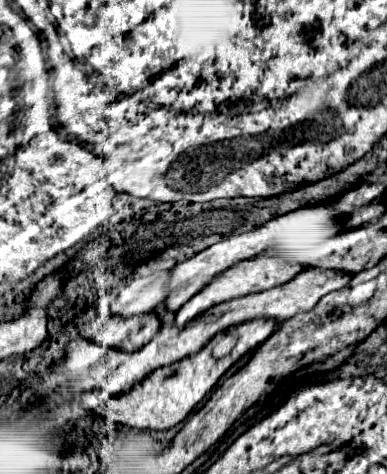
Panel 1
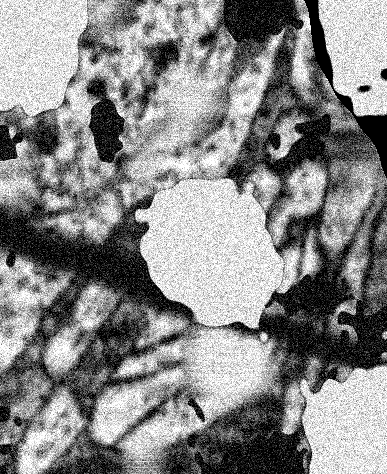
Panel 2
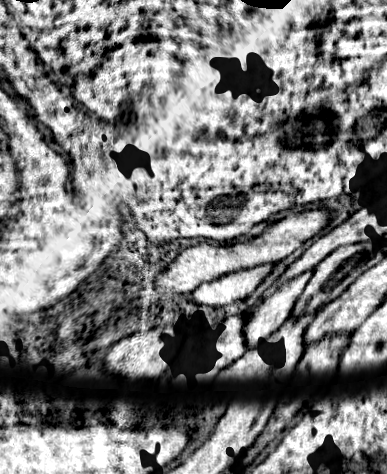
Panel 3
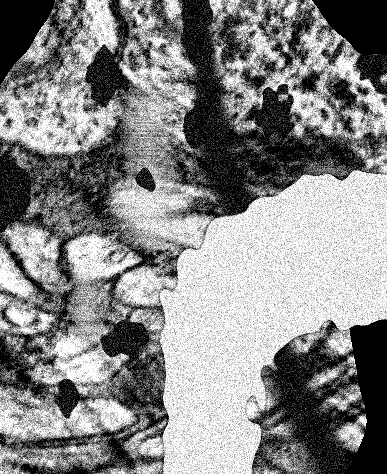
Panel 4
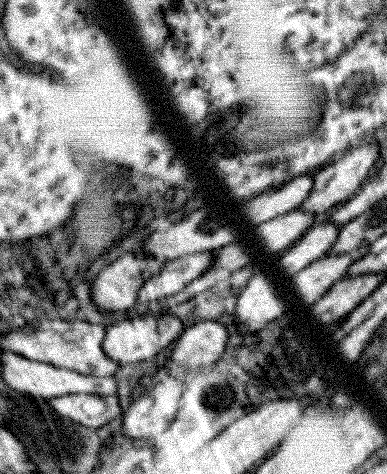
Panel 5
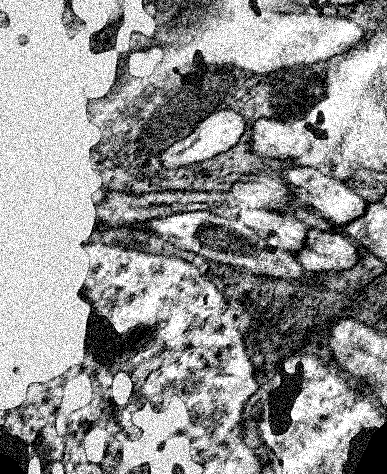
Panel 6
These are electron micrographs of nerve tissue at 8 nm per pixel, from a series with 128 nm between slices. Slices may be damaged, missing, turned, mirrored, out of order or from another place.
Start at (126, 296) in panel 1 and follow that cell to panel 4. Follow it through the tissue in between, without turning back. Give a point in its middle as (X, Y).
(94, 260)

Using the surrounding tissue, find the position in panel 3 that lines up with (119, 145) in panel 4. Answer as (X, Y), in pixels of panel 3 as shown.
(98, 256)

